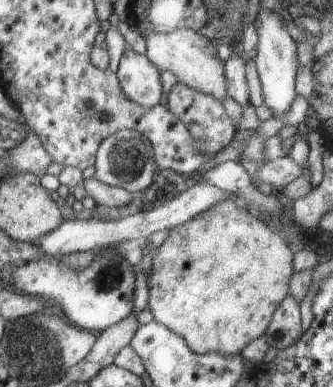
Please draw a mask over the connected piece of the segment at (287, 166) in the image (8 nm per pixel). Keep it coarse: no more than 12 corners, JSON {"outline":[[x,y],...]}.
{"outline":[[288,155],[262,163],[255,186],[265,182],[283,188],[310,175],[308,164]]}

